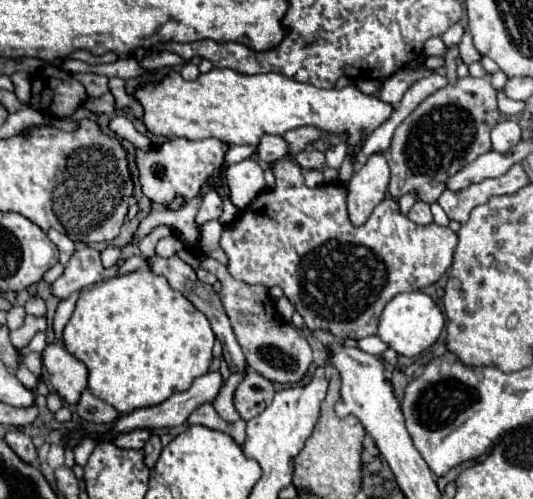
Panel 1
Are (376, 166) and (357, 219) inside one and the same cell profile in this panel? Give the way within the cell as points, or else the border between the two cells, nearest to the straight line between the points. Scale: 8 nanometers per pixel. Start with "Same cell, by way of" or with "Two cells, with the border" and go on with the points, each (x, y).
Same cell, by way of (372, 185)

